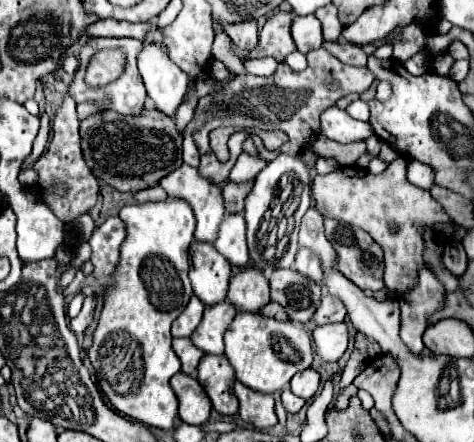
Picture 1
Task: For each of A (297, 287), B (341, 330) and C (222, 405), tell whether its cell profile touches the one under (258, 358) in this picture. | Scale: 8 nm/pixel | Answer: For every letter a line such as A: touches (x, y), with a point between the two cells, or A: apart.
A: touches (296, 321)
B: touches (312, 344)
C: touches (231, 365)

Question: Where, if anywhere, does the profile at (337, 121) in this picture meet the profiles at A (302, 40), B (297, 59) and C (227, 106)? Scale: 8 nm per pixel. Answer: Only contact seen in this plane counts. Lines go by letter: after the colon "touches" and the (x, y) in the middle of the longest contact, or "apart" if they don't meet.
A: apart
B: apart
C: touches (321, 114)

